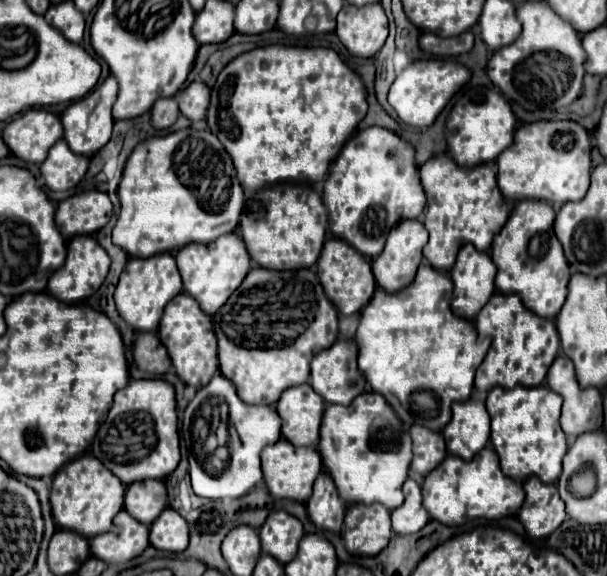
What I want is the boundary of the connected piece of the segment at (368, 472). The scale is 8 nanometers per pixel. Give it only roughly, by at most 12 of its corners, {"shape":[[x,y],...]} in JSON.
{"shape":[[380,393],[328,405],[318,451],[346,503],[402,505],[412,445]]}

